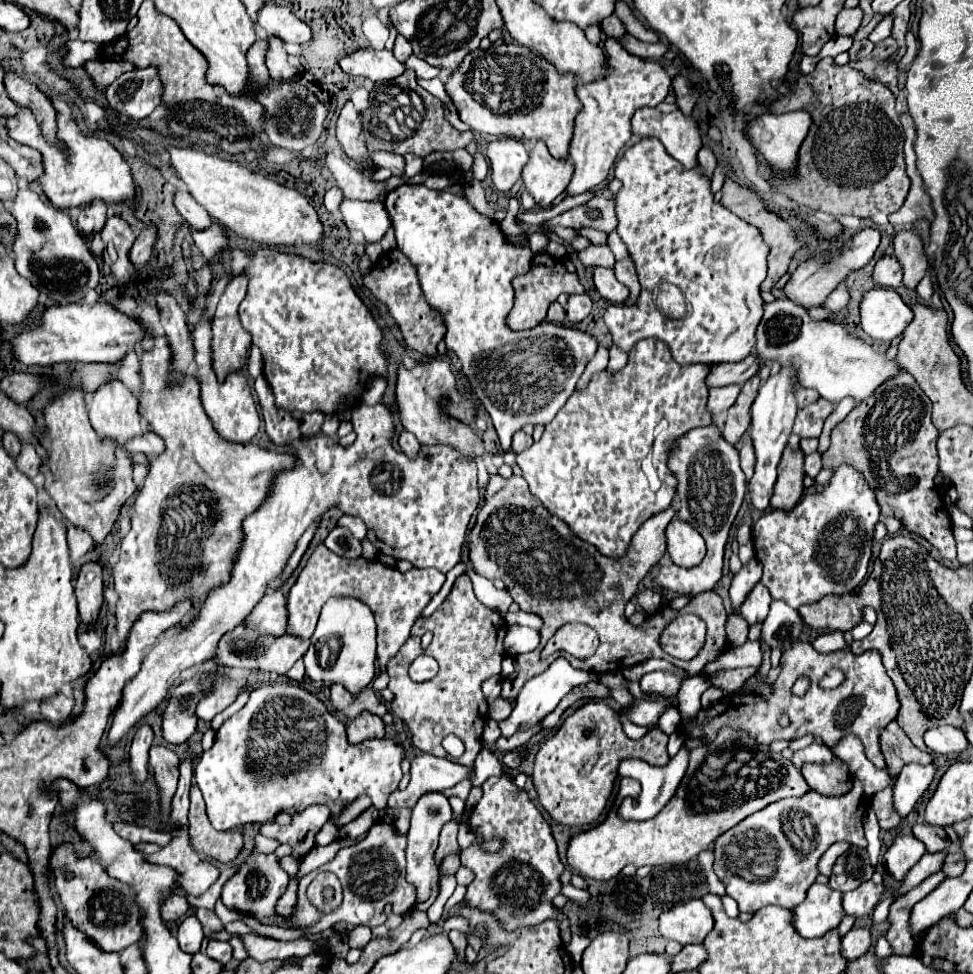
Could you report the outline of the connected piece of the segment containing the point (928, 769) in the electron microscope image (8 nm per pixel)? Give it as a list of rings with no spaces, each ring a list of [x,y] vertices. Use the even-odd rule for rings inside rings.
[[[907,764],[907,766],[903,766],[903,770],[899,772],[895,786],[893,786],[893,808],[901,818],[905,818],[913,810],[915,802],[929,788],[933,774],[935,774],[933,764],[927,764],[927,766]]]

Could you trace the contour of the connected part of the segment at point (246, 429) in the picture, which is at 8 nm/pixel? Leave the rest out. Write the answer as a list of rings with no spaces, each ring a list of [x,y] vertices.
[[[193,248],[191,270],[193,270],[193,282],[197,284],[197,294],[195,294],[195,302],[191,306],[191,312],[187,314],[187,322],[191,322],[195,326],[193,340],[195,340],[195,362],[199,366],[199,378],[201,378],[201,402],[203,402],[203,408],[205,408],[207,416],[211,418],[211,422],[213,422],[213,426],[221,438],[225,438],[227,442],[245,444],[245,442],[251,442],[251,438],[259,430],[259,414],[257,414],[247,378],[243,374],[229,374],[227,380],[223,384],[219,384],[213,370],[211,370],[211,346],[209,346],[211,344],[211,328],[209,328],[209,316],[203,314],[201,304],[205,300],[205,292],[209,290],[209,282],[213,276],[211,276],[211,270],[203,262],[197,248]]]

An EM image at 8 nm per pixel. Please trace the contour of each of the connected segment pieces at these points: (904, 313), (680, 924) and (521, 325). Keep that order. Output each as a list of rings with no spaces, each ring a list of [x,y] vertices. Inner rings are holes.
[[[875,286],[863,294],[861,328],[877,340],[893,340],[901,336],[905,326],[913,320],[911,308],[895,292]]]
[[[689,900],[659,916],[659,932],[679,944],[701,944],[713,928],[713,916],[701,900]]]
[[[541,252],[541,254],[533,256],[529,272],[523,274],[523,276],[517,276],[513,280],[513,288],[515,288],[515,306],[507,316],[507,326],[511,330],[529,330],[529,328],[539,326],[547,316],[549,304],[555,302],[559,294],[563,294],[563,292],[581,294],[583,292],[583,286],[581,286],[577,274],[567,272],[565,264],[557,258],[553,258],[547,252]]]

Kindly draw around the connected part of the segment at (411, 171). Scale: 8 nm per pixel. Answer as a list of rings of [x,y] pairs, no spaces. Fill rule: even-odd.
[[[407,154],[405,156],[405,162],[407,162],[407,168],[405,168],[405,176],[415,176],[421,172],[421,162],[423,158],[417,158],[413,154]]]

